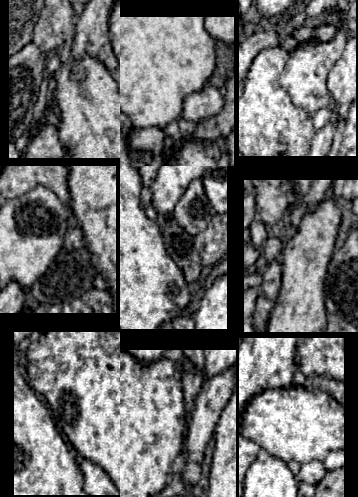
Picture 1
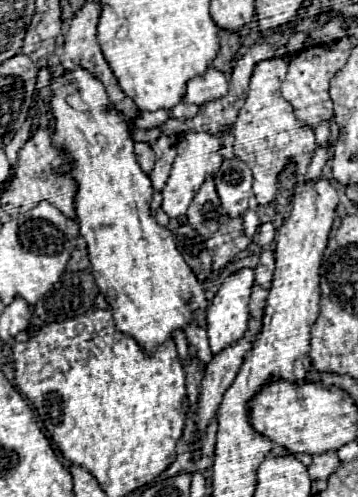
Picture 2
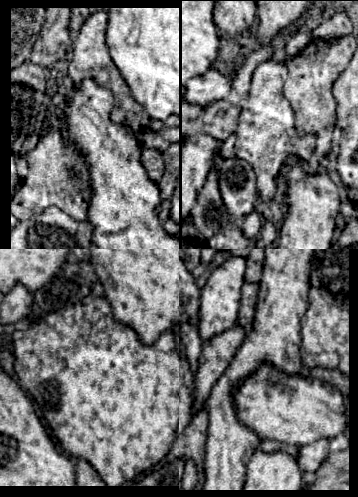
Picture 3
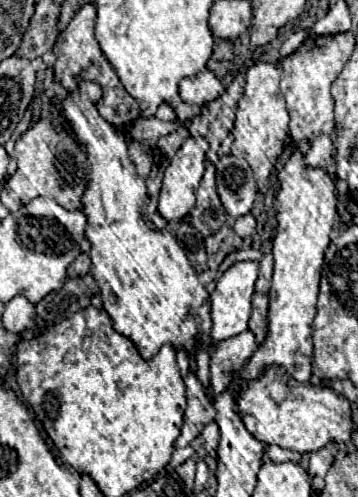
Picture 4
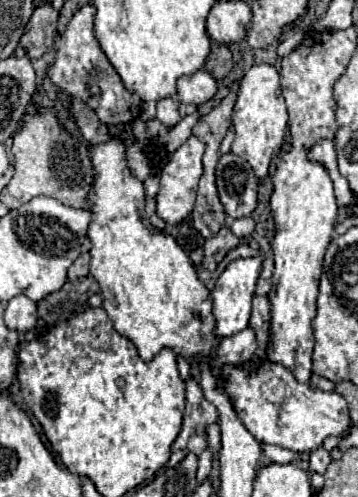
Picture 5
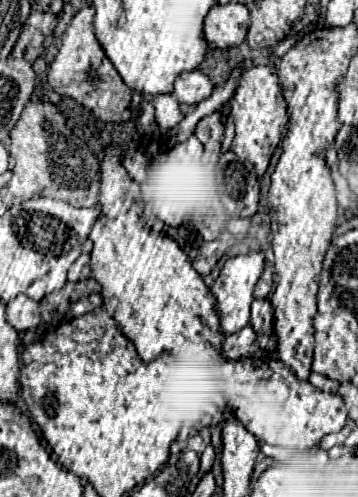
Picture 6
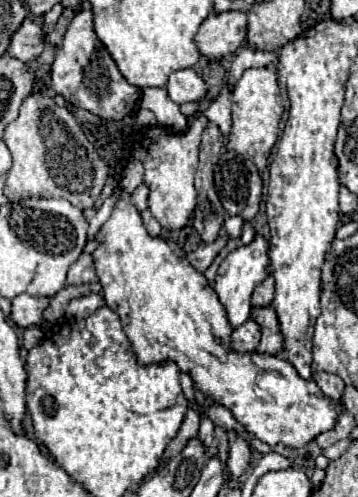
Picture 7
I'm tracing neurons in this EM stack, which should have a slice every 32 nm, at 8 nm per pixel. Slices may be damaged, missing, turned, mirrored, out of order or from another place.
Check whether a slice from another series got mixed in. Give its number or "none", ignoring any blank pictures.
none

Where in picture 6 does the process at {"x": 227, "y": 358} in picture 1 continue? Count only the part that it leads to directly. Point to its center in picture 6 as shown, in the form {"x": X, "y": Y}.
{"x": 234, "y": 289}

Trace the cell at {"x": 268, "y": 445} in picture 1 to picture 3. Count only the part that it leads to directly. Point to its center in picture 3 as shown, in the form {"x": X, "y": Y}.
{"x": 296, "y": 409}

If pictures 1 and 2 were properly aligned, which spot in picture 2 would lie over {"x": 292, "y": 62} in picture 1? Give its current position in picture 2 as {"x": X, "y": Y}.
{"x": 295, "y": 72}

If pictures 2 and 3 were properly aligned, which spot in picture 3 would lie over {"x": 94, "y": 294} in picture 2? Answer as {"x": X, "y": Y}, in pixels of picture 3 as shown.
{"x": 93, "y": 283}

